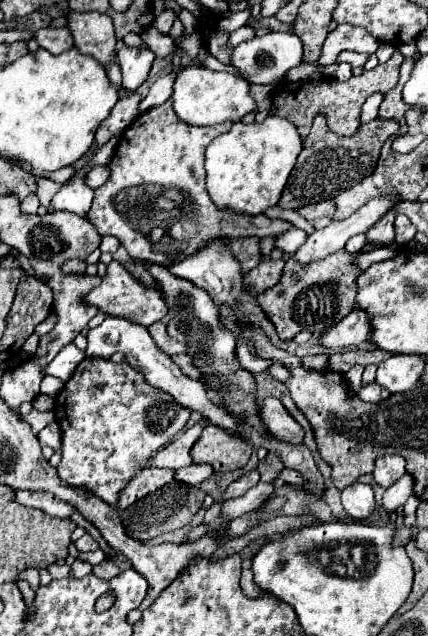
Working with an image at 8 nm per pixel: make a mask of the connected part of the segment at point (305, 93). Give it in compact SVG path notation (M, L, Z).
M399 50L393 52L393 56L385 62L379 64L373 70L365 70L361 76L351 76L347 82L339 82L321 74L313 74L311 78L299 80L299 82L283 82L273 90L273 108L271 112L287 118L289 122L293 122L297 126L297 132L301 134L301 138L305 138L309 134L311 122L317 114L325 114L329 128L339 134L339 136L351 136L353 132L357 132L357 128L361 126L359 114L361 114L361 106L363 102L375 94L375 92L389 92L395 88L397 80L399 80L399 66L403 62L403 54Z

